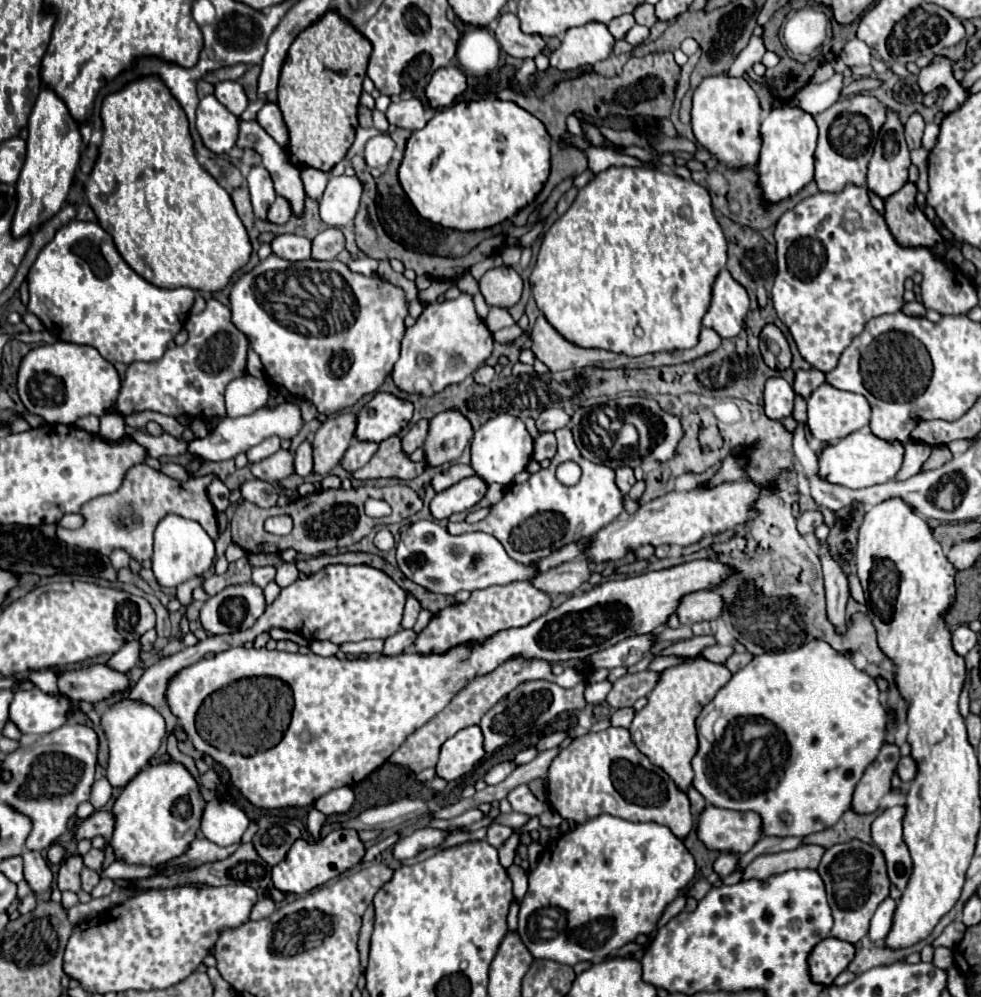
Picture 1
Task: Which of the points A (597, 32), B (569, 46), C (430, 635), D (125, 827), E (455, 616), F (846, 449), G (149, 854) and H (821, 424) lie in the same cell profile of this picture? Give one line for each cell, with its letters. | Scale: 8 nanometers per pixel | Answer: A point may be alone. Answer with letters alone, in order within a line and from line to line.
A B
C E
D G
F
H

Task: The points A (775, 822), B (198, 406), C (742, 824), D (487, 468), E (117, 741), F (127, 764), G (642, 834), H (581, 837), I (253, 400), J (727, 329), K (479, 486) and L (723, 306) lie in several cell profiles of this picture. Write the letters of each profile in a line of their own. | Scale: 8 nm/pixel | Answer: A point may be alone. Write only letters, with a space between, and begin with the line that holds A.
A
B
C
D
E F
G H
I
J L
K

